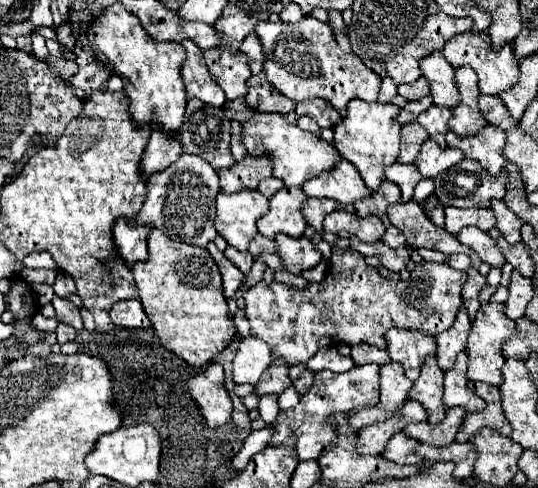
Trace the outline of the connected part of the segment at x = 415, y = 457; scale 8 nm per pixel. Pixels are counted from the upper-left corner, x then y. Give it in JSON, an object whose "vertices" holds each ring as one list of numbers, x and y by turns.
{"vertices":[[399,432,391,438,389,446,385,448,385,452,381,456,387,460,393,460,397,464,421,464,423,458,415,452,417,444,419,442,415,438,409,438,407,434]]}

